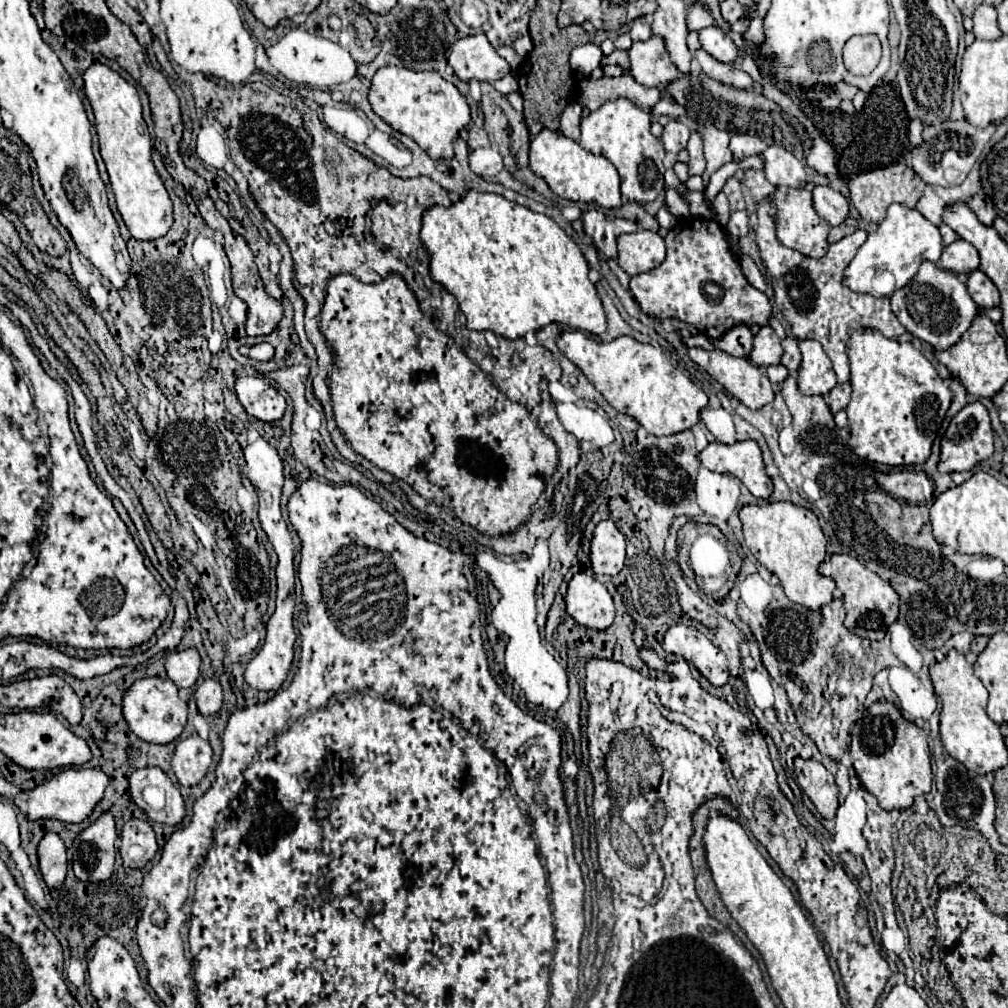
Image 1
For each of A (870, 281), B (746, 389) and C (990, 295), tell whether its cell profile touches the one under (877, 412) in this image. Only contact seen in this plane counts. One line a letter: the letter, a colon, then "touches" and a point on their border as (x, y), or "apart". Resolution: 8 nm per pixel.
A: apart
B: apart
C: apart

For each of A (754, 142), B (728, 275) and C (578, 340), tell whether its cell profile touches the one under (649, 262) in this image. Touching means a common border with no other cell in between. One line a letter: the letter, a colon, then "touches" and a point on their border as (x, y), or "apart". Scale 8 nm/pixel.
A: apart
B: touches (658, 265)
C: apart

